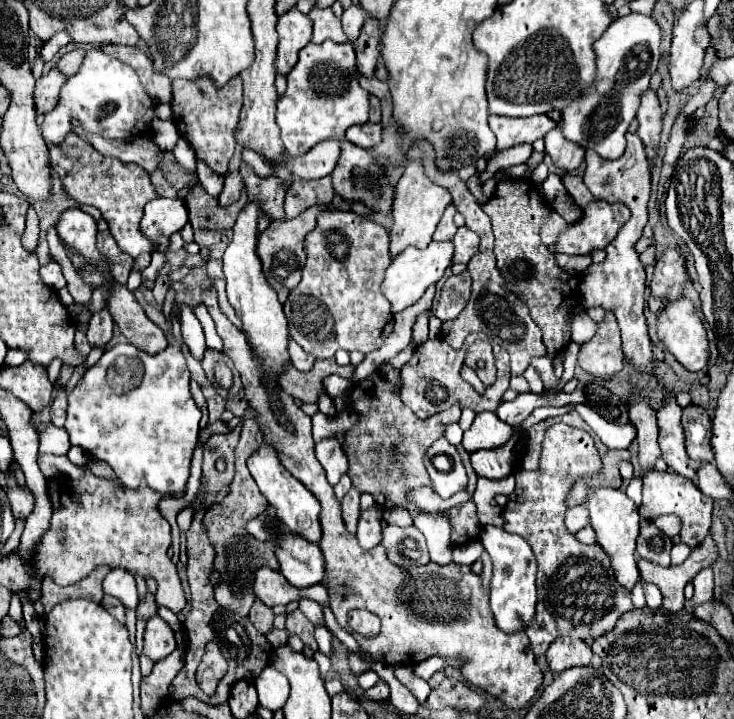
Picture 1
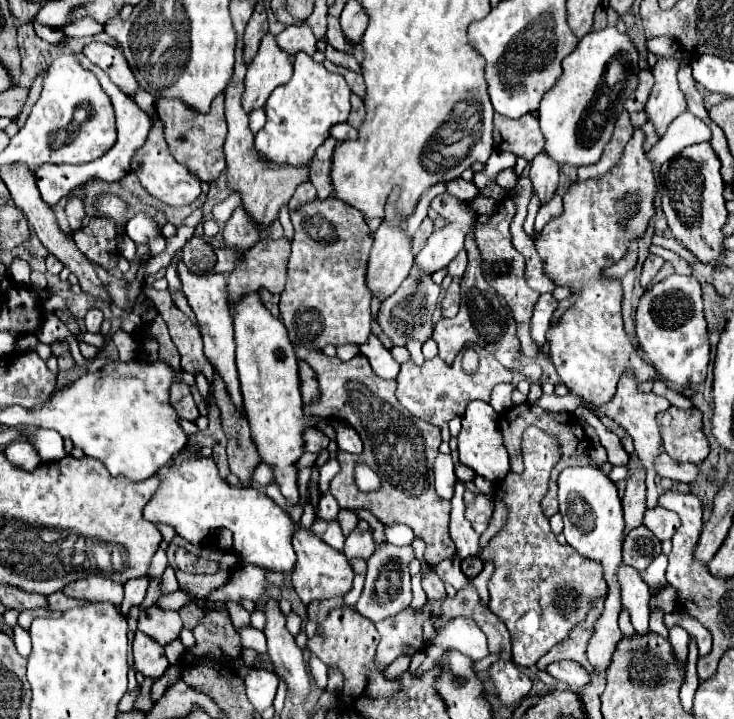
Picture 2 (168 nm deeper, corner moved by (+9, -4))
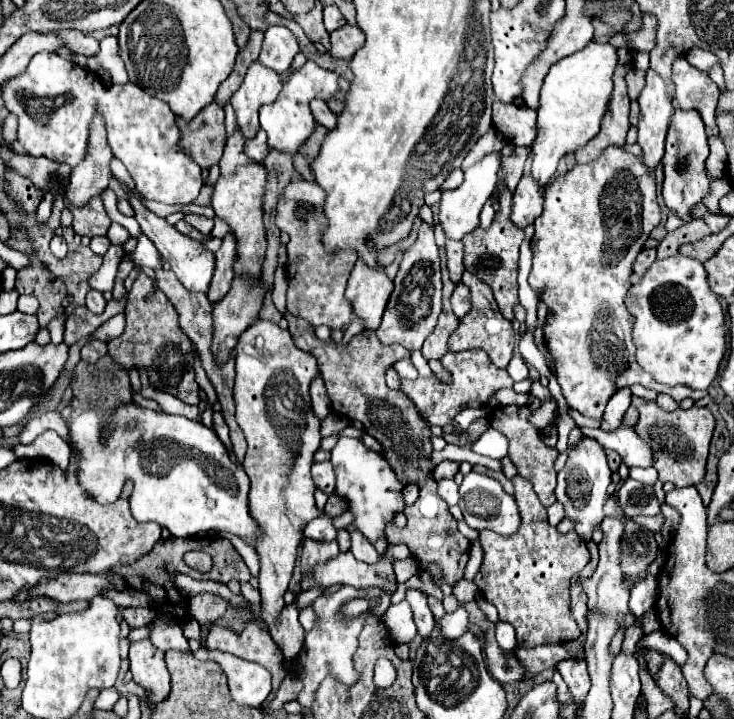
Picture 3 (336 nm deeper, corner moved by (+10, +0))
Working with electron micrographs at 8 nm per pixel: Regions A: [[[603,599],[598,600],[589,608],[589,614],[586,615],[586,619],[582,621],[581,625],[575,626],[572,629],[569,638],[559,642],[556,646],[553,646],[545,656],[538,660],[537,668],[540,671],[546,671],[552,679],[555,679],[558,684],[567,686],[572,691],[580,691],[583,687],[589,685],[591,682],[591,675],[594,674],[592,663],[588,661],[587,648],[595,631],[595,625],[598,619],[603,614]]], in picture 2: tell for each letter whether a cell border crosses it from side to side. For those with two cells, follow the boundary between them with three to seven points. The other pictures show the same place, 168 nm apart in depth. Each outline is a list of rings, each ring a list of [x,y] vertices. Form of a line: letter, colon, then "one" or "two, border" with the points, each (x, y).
A: two, border (544, 669), (552, 661), (567, 658), (576, 661), (590, 675)

